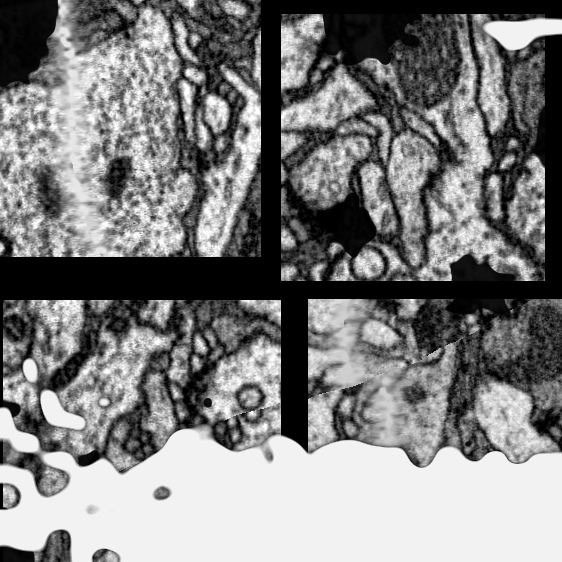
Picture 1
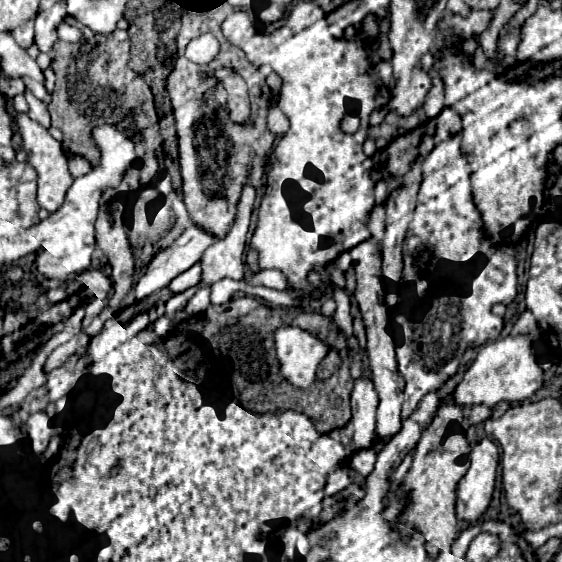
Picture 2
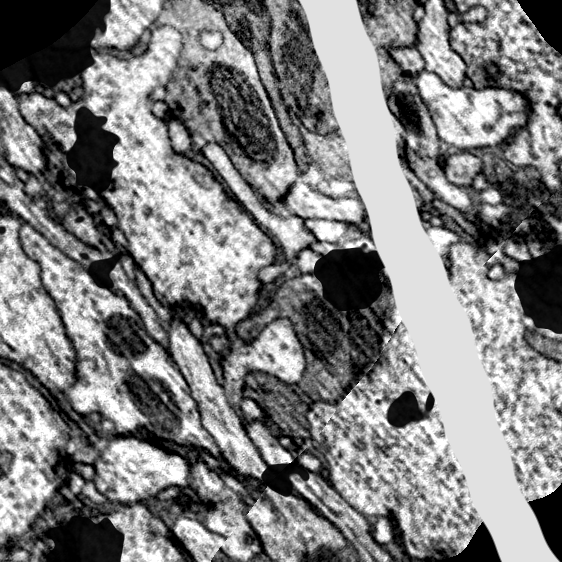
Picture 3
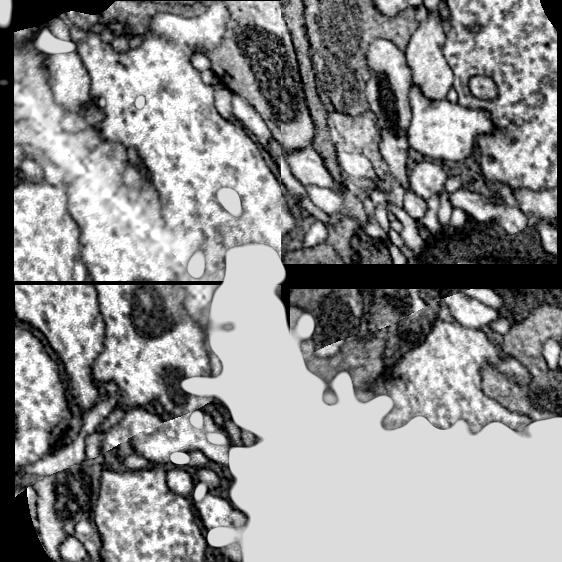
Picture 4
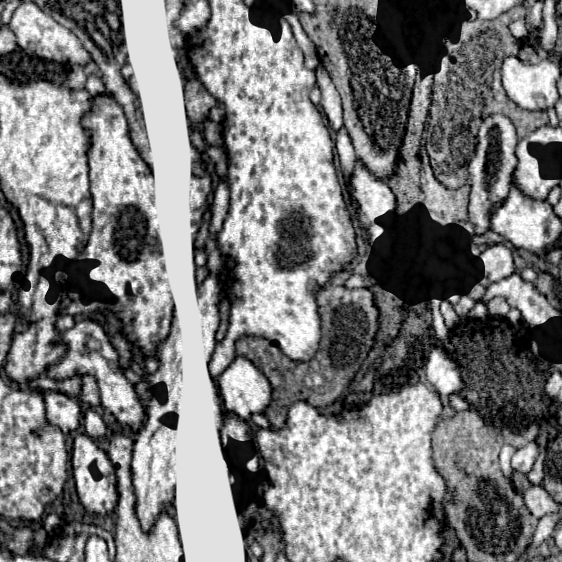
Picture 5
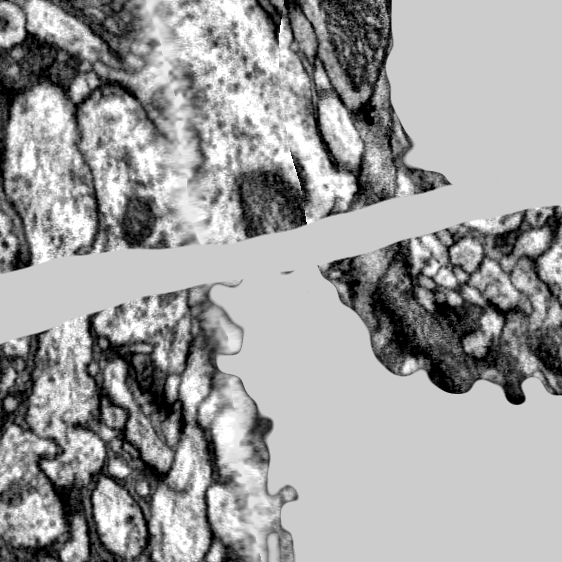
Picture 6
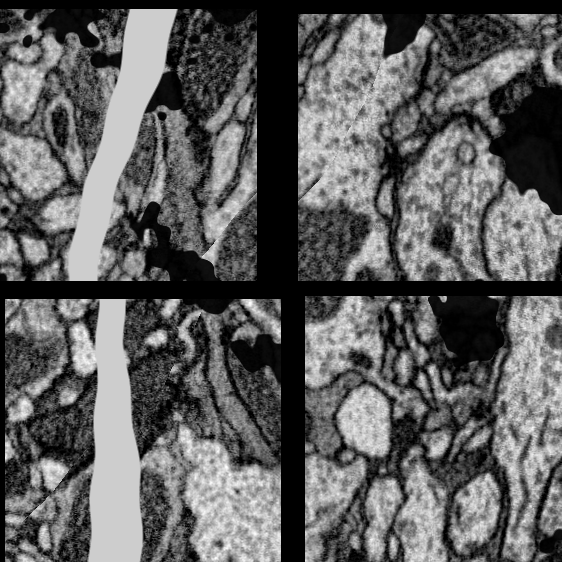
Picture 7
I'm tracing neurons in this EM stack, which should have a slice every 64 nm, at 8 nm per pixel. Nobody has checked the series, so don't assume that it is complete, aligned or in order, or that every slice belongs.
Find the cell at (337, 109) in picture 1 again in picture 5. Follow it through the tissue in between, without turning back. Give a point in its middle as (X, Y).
(89, 352)

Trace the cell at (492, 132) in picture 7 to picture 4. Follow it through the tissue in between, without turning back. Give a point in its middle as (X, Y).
(32, 171)

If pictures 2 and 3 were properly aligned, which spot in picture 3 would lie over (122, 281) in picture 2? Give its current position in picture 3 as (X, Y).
(438, 179)

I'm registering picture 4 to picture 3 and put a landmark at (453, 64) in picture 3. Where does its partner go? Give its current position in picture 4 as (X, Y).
(444, 74)

